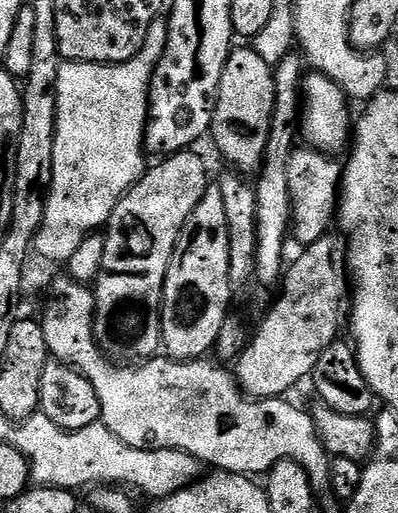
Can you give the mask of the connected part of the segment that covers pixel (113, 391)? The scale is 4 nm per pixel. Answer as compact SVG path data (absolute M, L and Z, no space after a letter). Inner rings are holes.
M62 275L54 283L49 302L45 305L45 314L40 314L39 320L43 327L43 339L47 339L50 358L78 369L83 376L91 379L91 387L95 387L95 395L99 395L100 424L119 435L123 443L140 449L178 449L191 454L202 466L238 475L257 475L253 473L260 471L261 461L294 461L303 467L303 471L307 471L314 490L328 490L331 458L317 438L312 412L305 410L304 413L289 399L254 399L245 396L236 376L230 370L228 373L220 369L225 368L220 364L212 365L209 359L174 361L168 356L158 355L140 362L136 367L110 361L93 339L93 289L88 285L80 285L68 275Z

